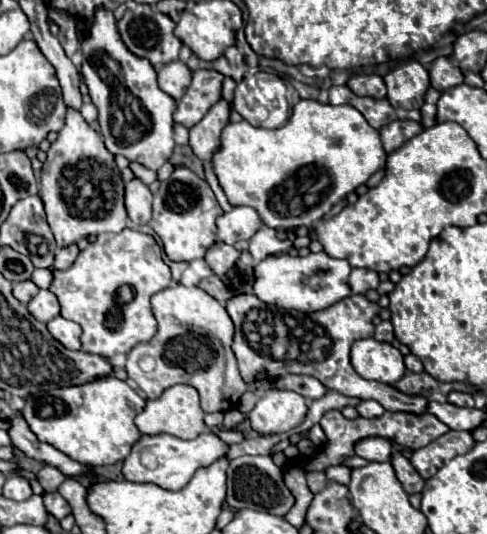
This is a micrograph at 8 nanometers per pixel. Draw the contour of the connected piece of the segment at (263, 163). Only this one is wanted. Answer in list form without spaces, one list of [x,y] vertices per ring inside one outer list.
[[[301,100],[293,106],[291,118],[283,128],[265,130],[247,120],[229,122],[221,132],[221,144],[211,164],[231,206],[243,204],[255,208],[261,220],[271,228],[297,228],[321,220],[339,200],[365,184],[371,174],[385,168],[385,158],[387,154],[379,140],[379,132],[367,124],[359,110],[349,104],[331,106],[319,104],[317,100]]]

